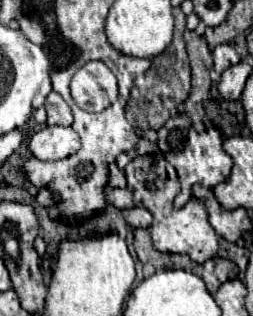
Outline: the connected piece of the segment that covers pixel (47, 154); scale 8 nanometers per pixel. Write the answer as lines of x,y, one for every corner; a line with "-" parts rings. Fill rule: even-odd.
46,126
32,135
30,149
40,161
58,161
80,149
80,137
71,126

